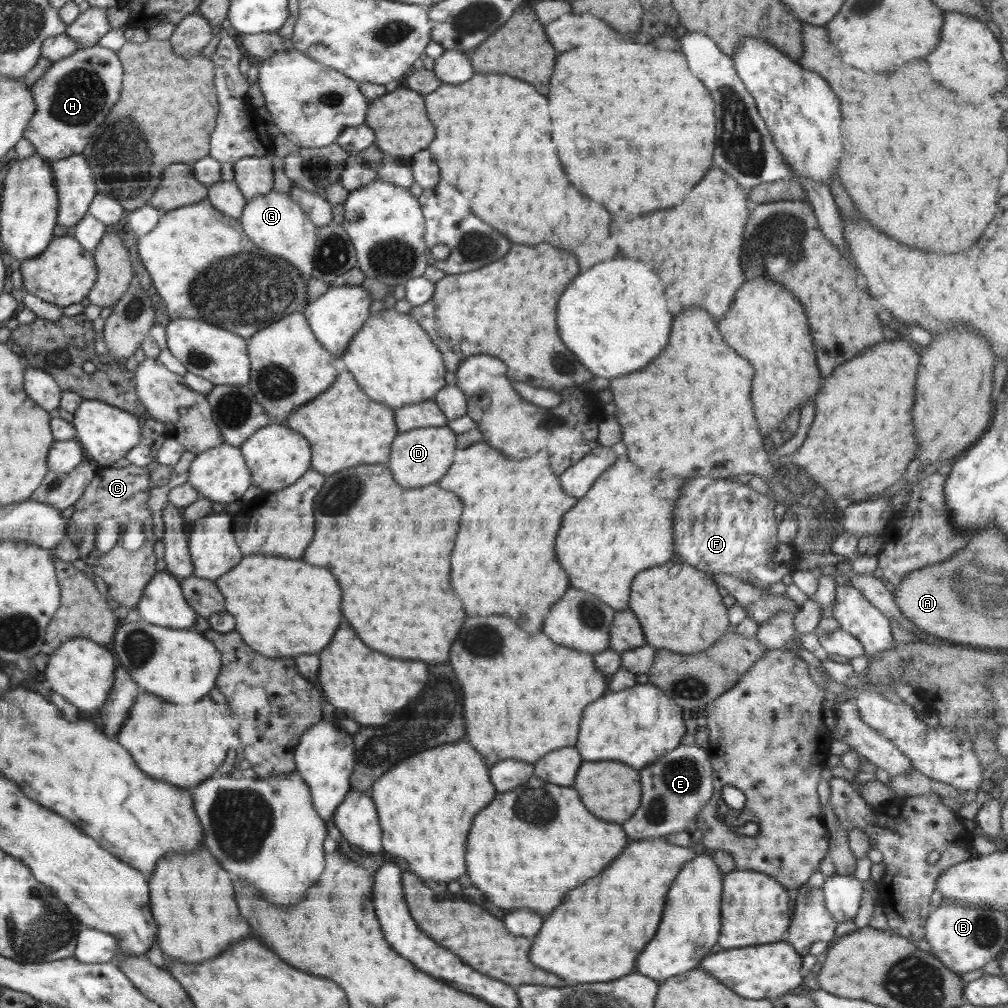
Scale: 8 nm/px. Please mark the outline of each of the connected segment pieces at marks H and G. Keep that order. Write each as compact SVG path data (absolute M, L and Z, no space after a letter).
M94 45L90 48L80 48L74 54L62 60L53 62L44 75L34 82L32 95L37 100L38 110L30 121L29 128L24 132L24 138L35 147L35 153L45 156L46 160L60 161L80 154L90 138L96 132L96 126L104 122L114 102L120 98L122 88L122 66L116 58L116 52L110 48Z
M271 190L268 194L247 201L238 220L242 225L242 231L258 248L284 258L294 268L298 268L302 278L310 278L318 228L289 193Z

